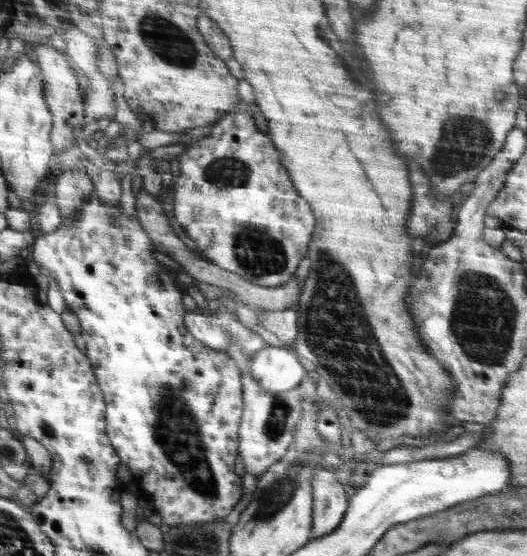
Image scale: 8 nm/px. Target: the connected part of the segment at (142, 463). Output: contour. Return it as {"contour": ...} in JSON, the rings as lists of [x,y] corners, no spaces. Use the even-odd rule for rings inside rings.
{"contour":[[[94,192],[86,197],[86,201],[82,203],[82,207],[76,213],[76,219],[72,219],[70,223],[61,221],[54,232],[41,234],[40,240],[35,240],[31,248],[34,262],[49,270],[49,278],[56,280],[67,307],[80,319],[80,326],[82,327],[80,339],[93,364],[97,383],[108,401],[108,414],[106,415],[108,436],[120,457],[120,462],[128,466],[134,475],[134,480],[141,486],[142,494],[147,495],[154,510],[160,514],[169,528],[178,527],[184,523],[210,523],[216,519],[226,518],[243,494],[242,478],[234,470],[239,445],[237,433],[243,413],[241,368],[228,356],[227,352],[208,348],[196,340],[194,336],[191,336],[190,332],[187,332],[185,315],[188,310],[183,304],[183,292],[177,288],[174,280],[168,275],[169,268],[160,263],[152,255],[152,252],[155,252],[152,239],[142,229],[137,217],[125,214],[120,204],[108,205],[104,203],[100,199],[100,195]]]}

